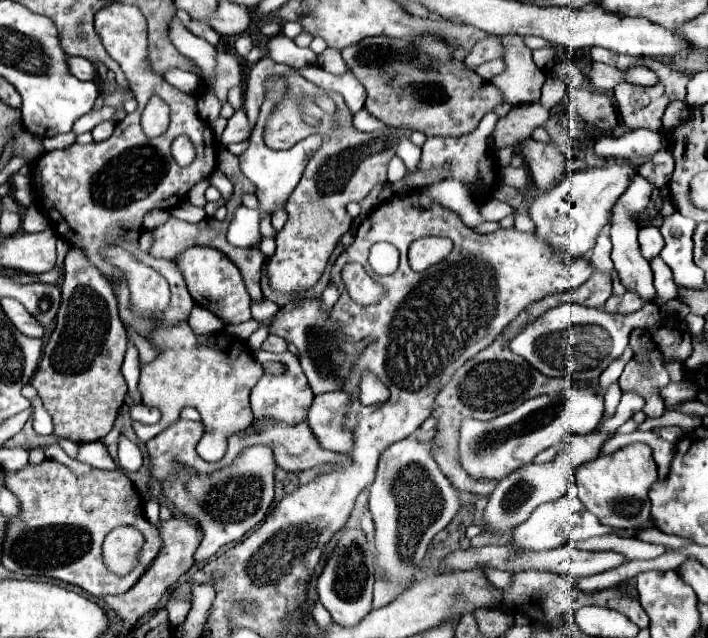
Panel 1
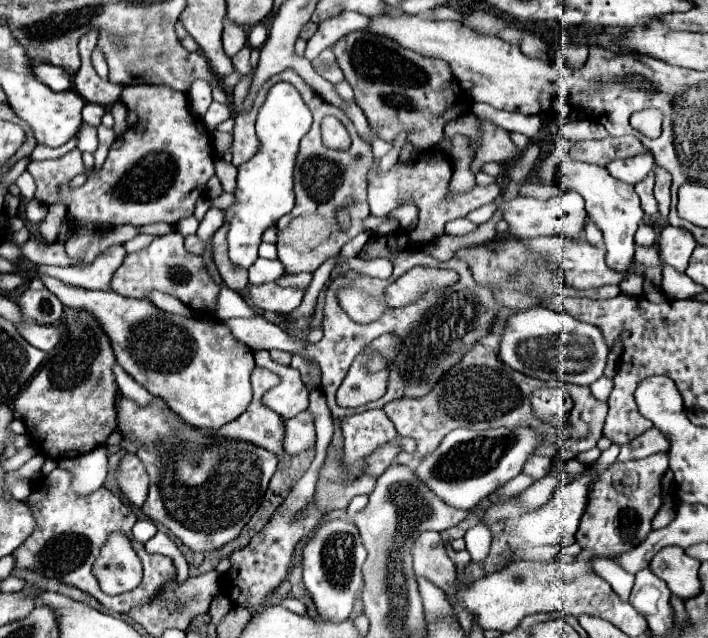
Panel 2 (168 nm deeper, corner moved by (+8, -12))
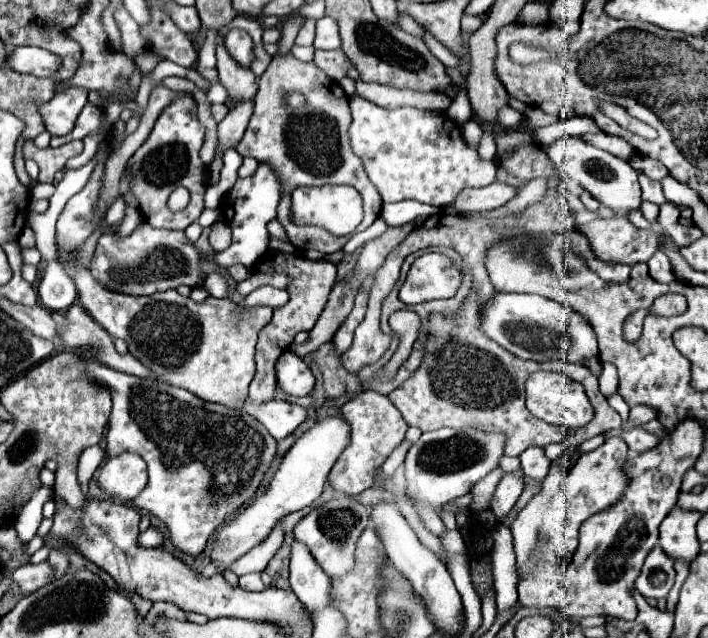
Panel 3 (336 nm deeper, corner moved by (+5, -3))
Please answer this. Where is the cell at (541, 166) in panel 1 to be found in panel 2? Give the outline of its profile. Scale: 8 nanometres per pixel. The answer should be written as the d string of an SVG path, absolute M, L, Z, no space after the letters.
M480 120L480 124L484 130L480 134L480 142L476 144L476 156L472 160L472 174L478 174L486 162L510 164L520 158L522 150L518 150L518 146L512 142L510 132L486 120Z

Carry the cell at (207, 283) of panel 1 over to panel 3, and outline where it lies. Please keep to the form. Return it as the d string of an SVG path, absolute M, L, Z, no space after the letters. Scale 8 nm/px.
M143 223L127 237L119 237L117 231L103 233L89 271L105 289L127 295L153 295L157 291L177 289L179 285L195 287L203 279L199 269L199 251L189 243L185 233L155 229L149 223Z

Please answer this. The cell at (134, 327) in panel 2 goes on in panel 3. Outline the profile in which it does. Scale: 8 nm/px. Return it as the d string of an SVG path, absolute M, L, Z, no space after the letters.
M85 269L79 271L67 271L71 279L77 285L79 301L83 309L99 323L103 325L111 337L121 337L129 345L129 353L135 355L145 367L149 367L159 381L167 381L175 387L183 387L191 391L193 395L201 397L203 401L221 403L227 407L241 407L243 399L247 397L249 383L255 375L255 343L257 333L271 321L273 311L269 307L251 309L247 313L239 313L237 305L231 299L215 299L207 297L203 303L195 303L189 297L179 295L177 291L163 291L153 293L149 297L135 297L135 295L123 295L113 293L105 287L99 287L99 283L93 279L93 275Z

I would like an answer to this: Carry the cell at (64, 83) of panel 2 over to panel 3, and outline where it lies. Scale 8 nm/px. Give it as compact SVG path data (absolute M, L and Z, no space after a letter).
M15 47L11 53L7 53L5 65L17 73L47 77L59 67L59 57L39 47Z

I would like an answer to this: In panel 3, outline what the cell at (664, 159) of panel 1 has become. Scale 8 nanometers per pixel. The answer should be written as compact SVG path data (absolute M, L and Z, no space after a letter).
M641 175L639 181L641 181L641 191L643 191L643 199L645 201L651 201L651 203L657 203L657 205L665 203L663 189L661 189L661 185L657 181L653 181L653 179L645 177L645 175Z

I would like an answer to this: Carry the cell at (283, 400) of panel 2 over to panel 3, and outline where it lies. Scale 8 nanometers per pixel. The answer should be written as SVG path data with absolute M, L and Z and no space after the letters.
M285 351L277 361L277 383L287 395L303 397L311 393L315 377L301 357L293 355L291 351Z

